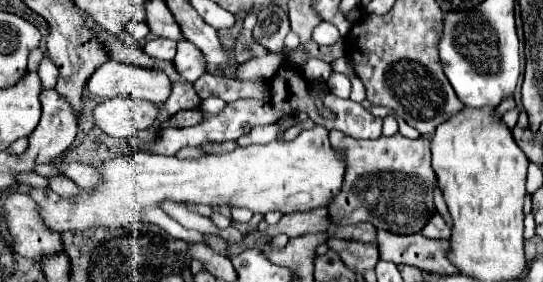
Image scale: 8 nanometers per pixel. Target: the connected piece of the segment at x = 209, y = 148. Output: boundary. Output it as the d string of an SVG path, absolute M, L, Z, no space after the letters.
M225 141L225 143L207 143L199 149L203 149L205 153L227 153L227 151L233 151L237 147L235 141Z

